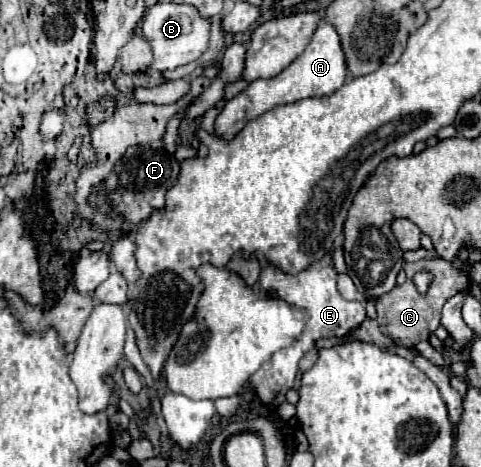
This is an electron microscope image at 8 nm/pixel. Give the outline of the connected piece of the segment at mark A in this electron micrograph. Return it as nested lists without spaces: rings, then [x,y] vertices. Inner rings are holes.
[[[321,21],[321,25],[317,27],[317,31],[315,31],[311,43],[307,45],[307,49],[289,67],[285,67],[273,79],[253,81],[243,93],[239,93],[231,101],[227,101],[227,105],[223,107],[223,113],[215,121],[215,131],[217,131],[215,135],[231,139],[233,135],[237,135],[245,127],[247,117],[257,119],[261,113],[265,113],[265,111],[269,111],[277,105],[283,105],[283,103],[293,103],[293,101],[307,99],[307,97],[331,95],[345,81],[347,81],[347,61],[345,61],[345,53],[343,53],[343,47],[341,47],[339,33],[333,25]]]

